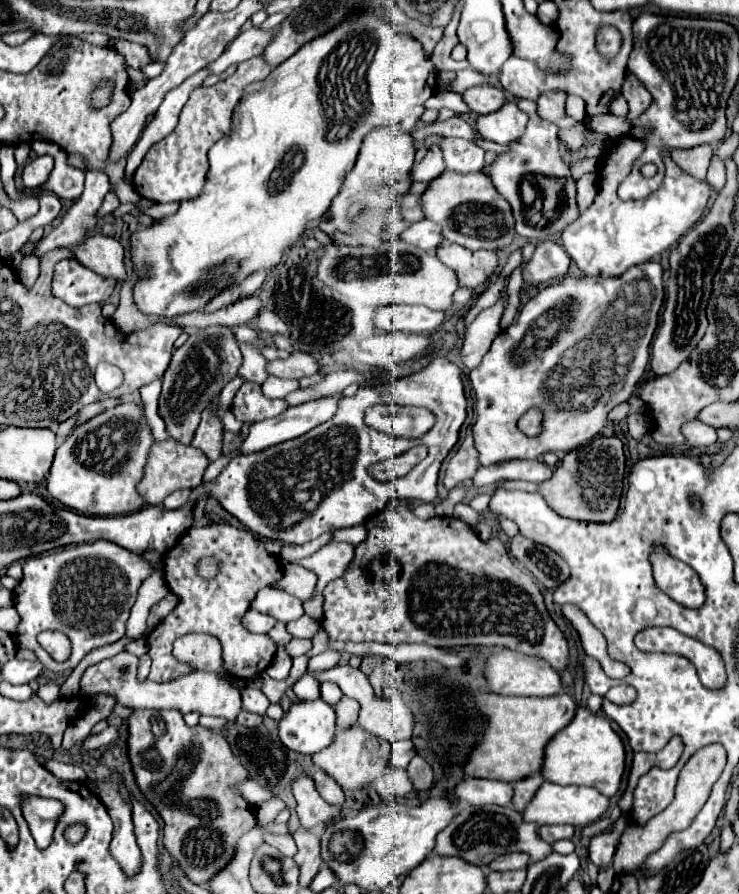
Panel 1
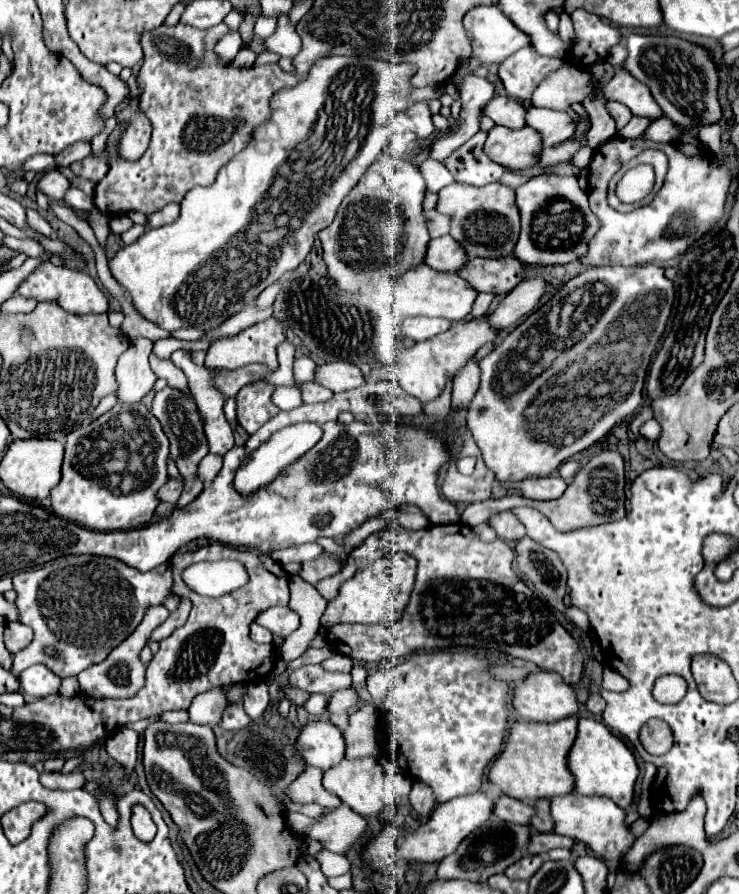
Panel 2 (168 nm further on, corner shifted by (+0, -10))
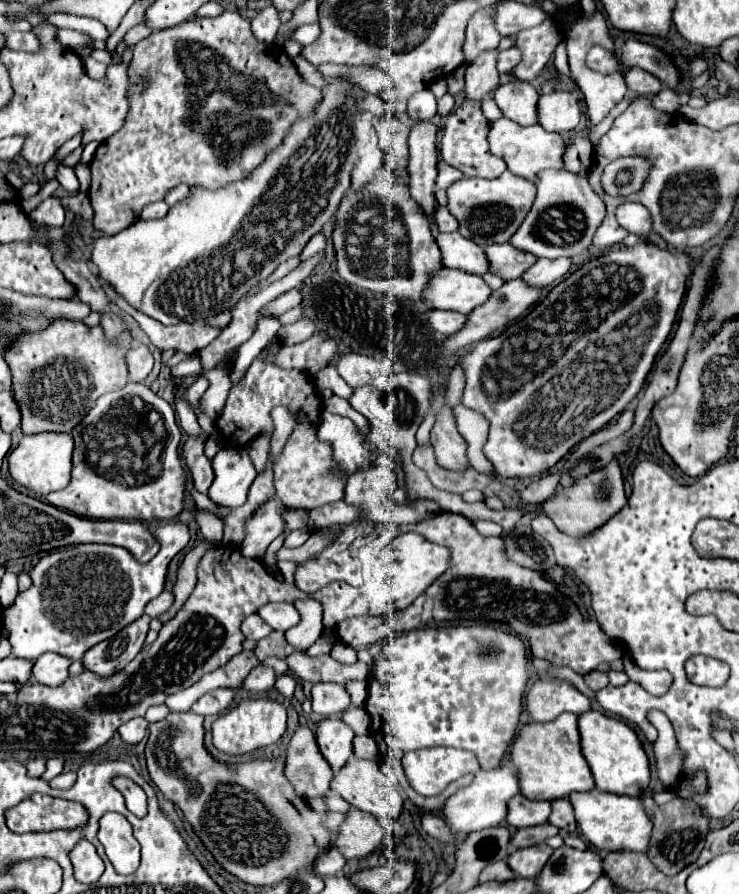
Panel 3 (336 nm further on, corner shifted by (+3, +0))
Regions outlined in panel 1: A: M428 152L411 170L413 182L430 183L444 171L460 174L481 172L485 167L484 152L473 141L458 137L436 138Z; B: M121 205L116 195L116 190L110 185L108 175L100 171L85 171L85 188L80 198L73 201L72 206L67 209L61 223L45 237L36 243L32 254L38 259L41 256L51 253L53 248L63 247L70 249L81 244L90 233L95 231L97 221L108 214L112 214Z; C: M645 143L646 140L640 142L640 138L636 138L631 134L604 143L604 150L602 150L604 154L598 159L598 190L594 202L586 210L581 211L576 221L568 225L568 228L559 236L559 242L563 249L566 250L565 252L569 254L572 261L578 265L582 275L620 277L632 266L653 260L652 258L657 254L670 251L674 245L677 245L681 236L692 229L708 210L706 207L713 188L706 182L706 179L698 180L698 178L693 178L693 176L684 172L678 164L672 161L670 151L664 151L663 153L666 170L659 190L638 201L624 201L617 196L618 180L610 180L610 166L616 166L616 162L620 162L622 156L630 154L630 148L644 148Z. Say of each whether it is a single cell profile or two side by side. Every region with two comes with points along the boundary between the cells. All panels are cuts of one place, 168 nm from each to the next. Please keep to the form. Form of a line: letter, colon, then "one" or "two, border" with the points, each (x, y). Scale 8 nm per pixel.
A: two, border (442, 138), (440, 148), (446, 170)
B: two, border (111, 188), (105, 194), (95, 212), (94, 217), (97, 220)
C: one

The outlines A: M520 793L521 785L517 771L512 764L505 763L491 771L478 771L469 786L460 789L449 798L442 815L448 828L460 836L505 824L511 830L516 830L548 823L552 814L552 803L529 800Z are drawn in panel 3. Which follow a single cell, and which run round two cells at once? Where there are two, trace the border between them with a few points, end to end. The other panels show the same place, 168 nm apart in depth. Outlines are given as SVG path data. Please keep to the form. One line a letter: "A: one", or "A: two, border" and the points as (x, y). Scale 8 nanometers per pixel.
A: two, border (519, 793), (507, 803), (506, 823)

